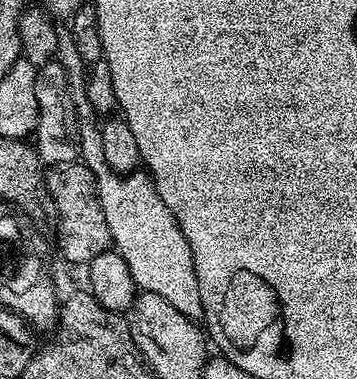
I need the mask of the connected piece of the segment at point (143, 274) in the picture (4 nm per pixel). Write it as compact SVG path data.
M69 24L58 25L56 47L56 60L60 67L64 67L64 75L68 75L72 103L78 109L80 160L91 169L94 180L98 183L98 198L102 204L104 219L108 219L111 242L124 263L128 263L128 271L132 271L132 279L141 292L155 293L168 299L168 303L172 303L172 307L176 307L176 311L180 311L185 317L201 318L200 283L196 279L188 239L184 239L178 220L174 218L172 211L168 211L168 207L164 207L164 199L160 199L149 176L142 174L141 177L141 172L138 171L129 175L113 173L104 159L100 121L94 106L88 103L86 94L88 65L82 60L80 51L76 51Z

